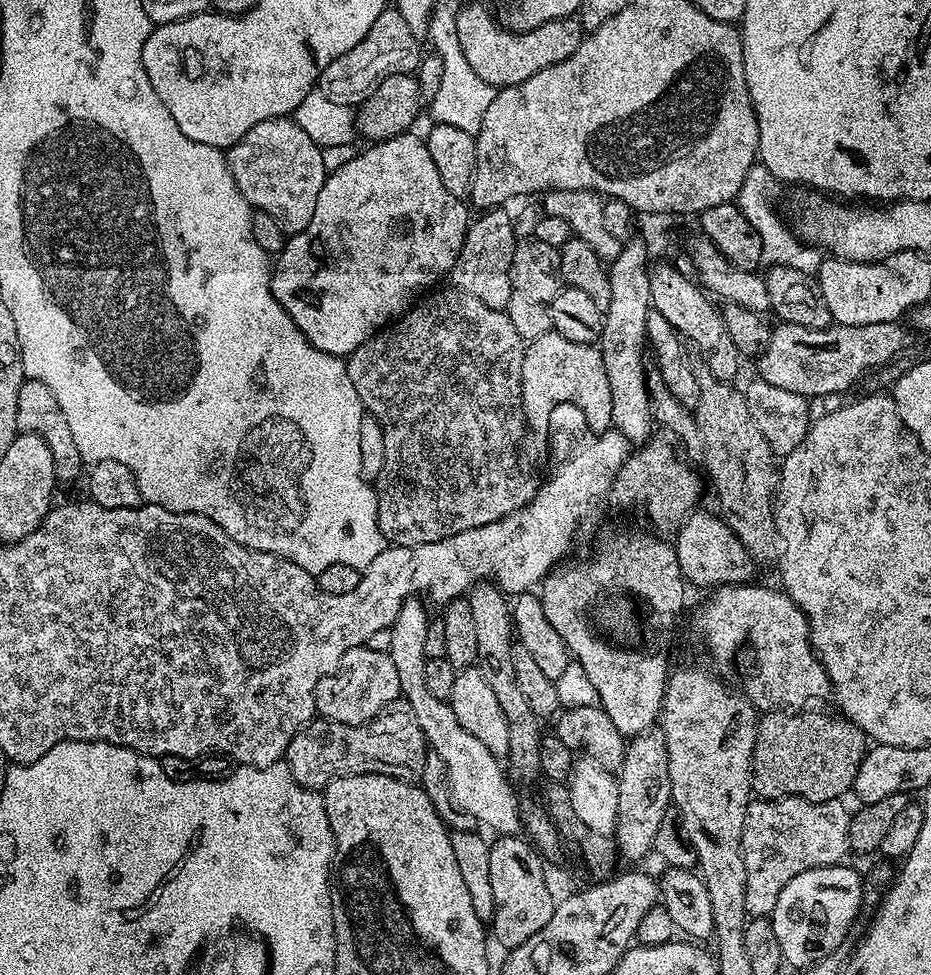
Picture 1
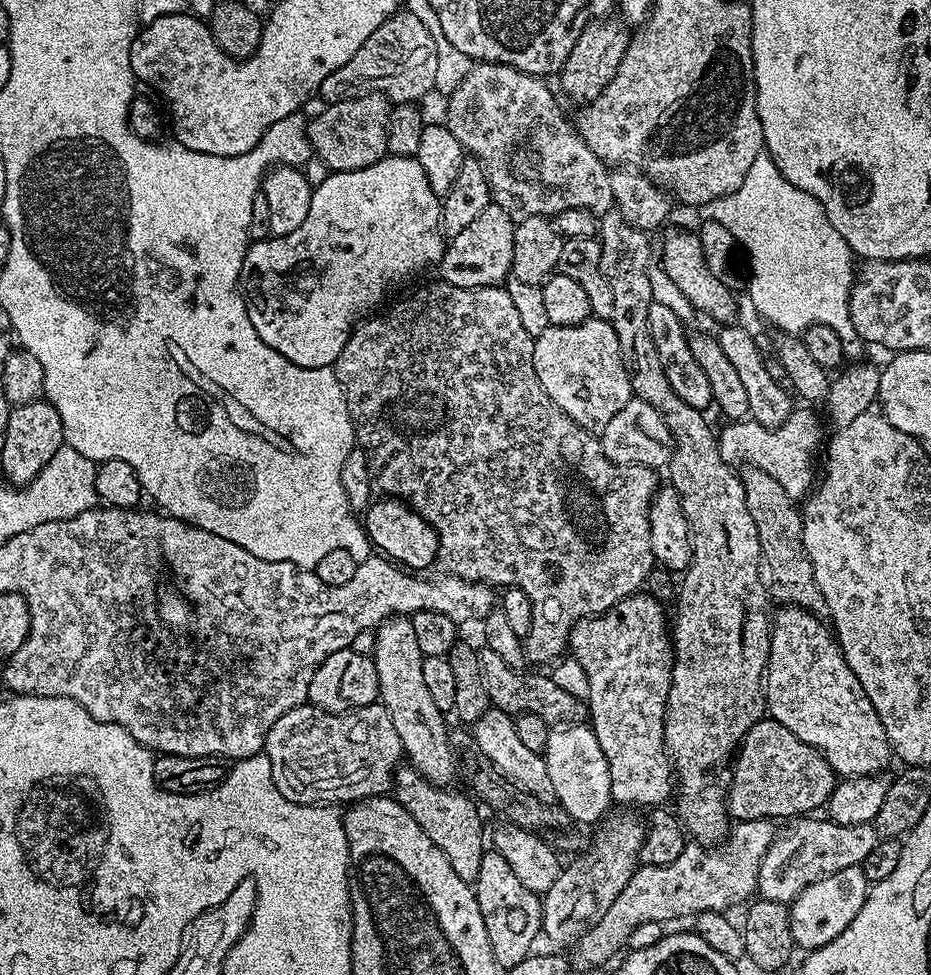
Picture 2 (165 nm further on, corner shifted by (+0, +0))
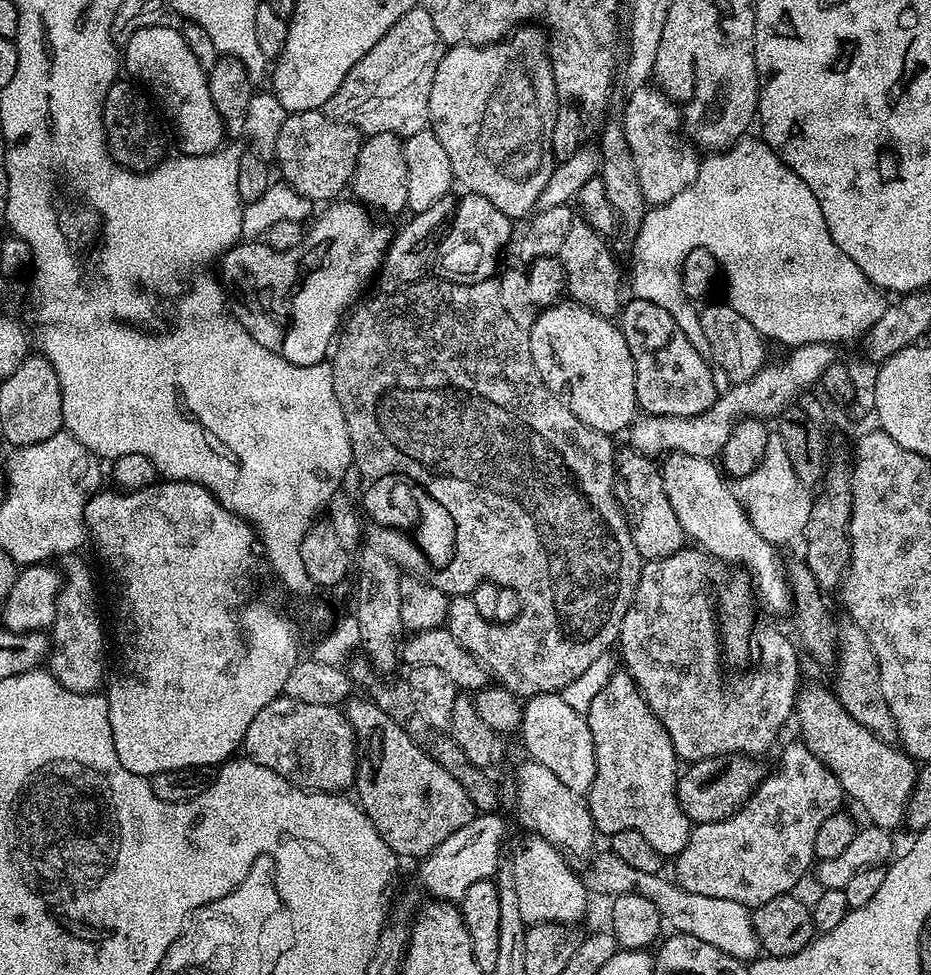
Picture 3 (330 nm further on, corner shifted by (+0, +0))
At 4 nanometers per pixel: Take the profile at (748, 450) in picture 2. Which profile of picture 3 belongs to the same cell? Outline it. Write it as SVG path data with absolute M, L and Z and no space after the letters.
M779 442L769 443L759 466L750 474L739 477L734 484L735 496L744 508L749 522L766 542L785 552L802 554L806 550L806 522L810 522L813 497L799 481Z

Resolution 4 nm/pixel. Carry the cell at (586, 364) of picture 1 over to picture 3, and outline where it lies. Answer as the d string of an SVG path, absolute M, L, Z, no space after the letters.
M575 302L552 305L537 319L536 327L527 329L530 342L534 345L534 366L546 382L546 386L586 426L599 432L617 434L629 427L638 415L636 391L634 390L634 358L630 358L630 346L620 333L619 323L609 317L599 316L589 308Z

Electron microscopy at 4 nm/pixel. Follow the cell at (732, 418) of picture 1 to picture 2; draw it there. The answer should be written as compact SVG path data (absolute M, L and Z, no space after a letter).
M749 467L745 472L748 473L743 473L742 479L744 481L744 493L746 494L746 506L750 506L750 515L754 518L754 526L758 526L760 555L763 567L766 569L767 579L770 581L767 585L769 597L773 601L780 600L776 602L784 606L804 608L808 612L817 614L823 613L825 607L822 590L818 590L818 582L814 582L814 570L810 566L810 558L806 554L802 542L804 517L797 501L790 499L786 490L782 490L782 486L778 486L778 482L774 482L774 478L770 478L770 474L766 474L760 468Z

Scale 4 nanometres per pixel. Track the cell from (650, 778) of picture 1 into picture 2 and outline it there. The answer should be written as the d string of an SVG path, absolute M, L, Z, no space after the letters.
M624 810L621 812L624 812L621 816L609 815L603 821L602 827L604 829L597 834L596 841L581 856L574 857L569 864L567 861L558 874L558 878L554 878L554 886L550 886L550 890L542 893L542 922L540 927L543 939L548 939L552 944L575 945L576 941L580 939L580 935L588 931L589 928L593 928L602 918L602 914L606 914L606 910L610 910L614 898L618 898L618 894L626 886L626 882L630 882L630 878L640 864L645 821L641 817L639 820L632 813L635 811Z

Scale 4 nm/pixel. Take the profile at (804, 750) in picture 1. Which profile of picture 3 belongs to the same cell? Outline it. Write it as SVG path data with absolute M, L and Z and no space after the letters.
M715 756L705 760L694 760L688 768L679 773L676 781L676 801L682 808L682 814L693 825L709 824L730 818L738 811L764 779L766 768L759 759L751 756Z

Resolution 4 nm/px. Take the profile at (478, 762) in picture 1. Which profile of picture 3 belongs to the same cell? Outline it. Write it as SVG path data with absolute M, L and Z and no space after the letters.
M528 834L520 844L520 849L510 857L514 874L514 890L518 890L518 910L522 910L525 925L567 924L575 925L575 920L584 916L588 908L589 889L585 881L576 877L576 872L558 854L555 844L543 840L541 836Z

